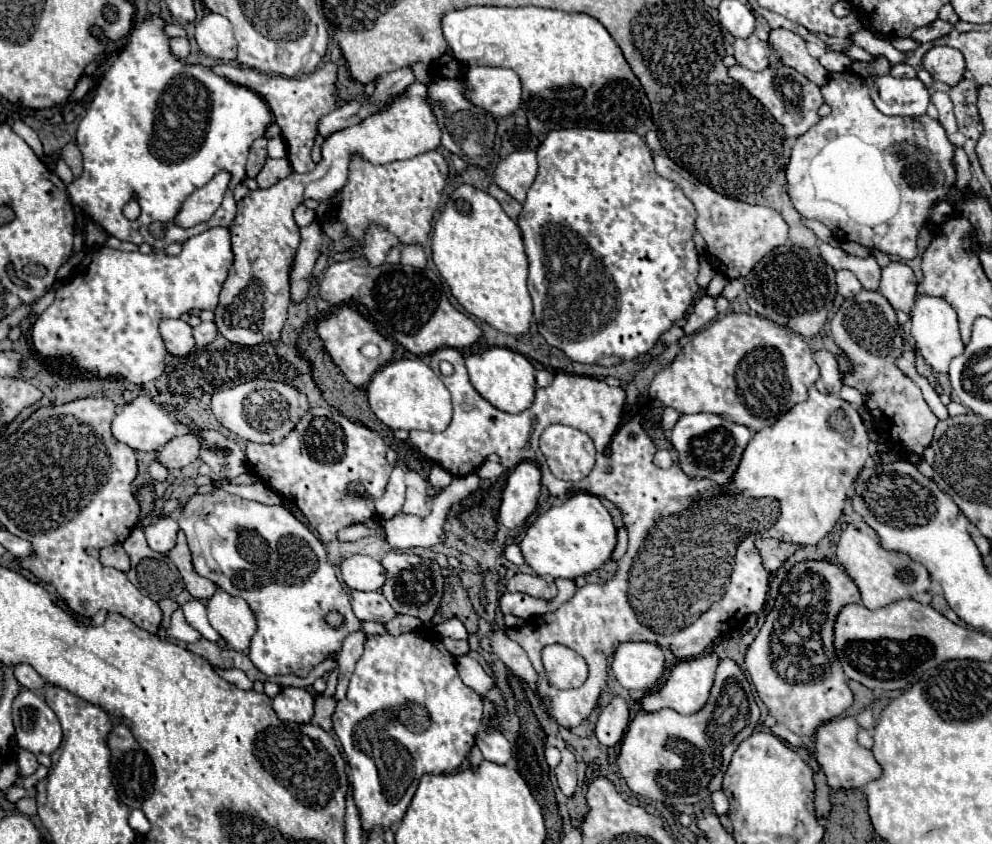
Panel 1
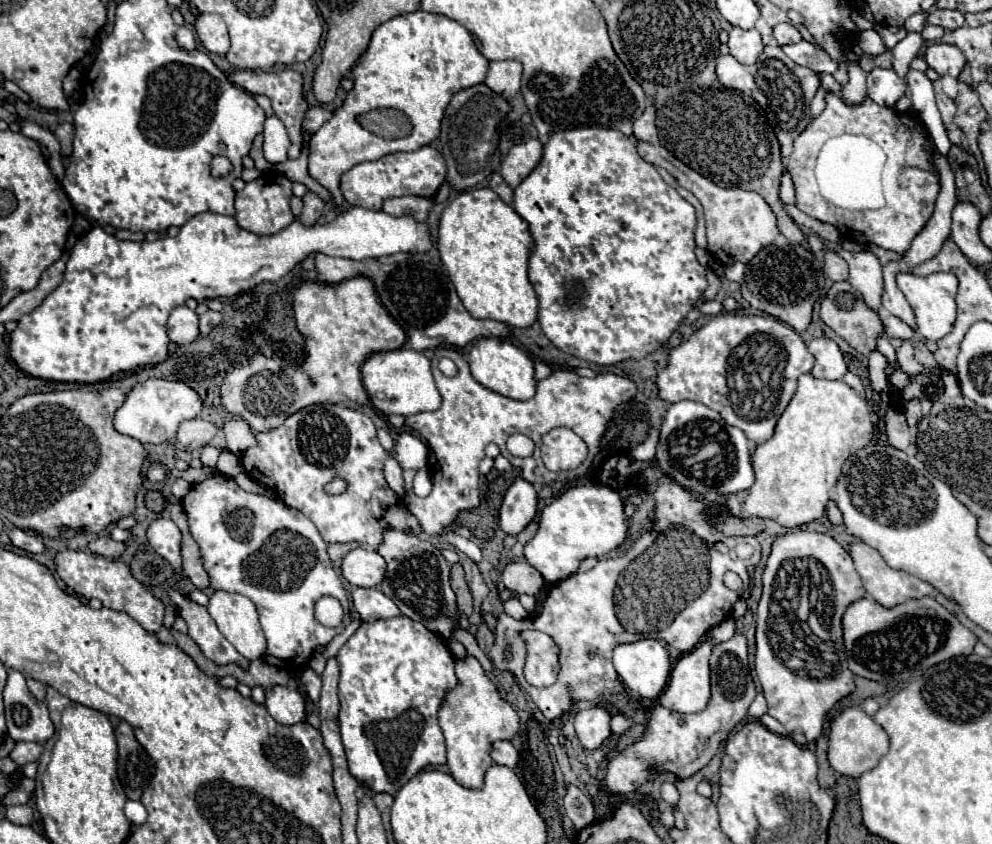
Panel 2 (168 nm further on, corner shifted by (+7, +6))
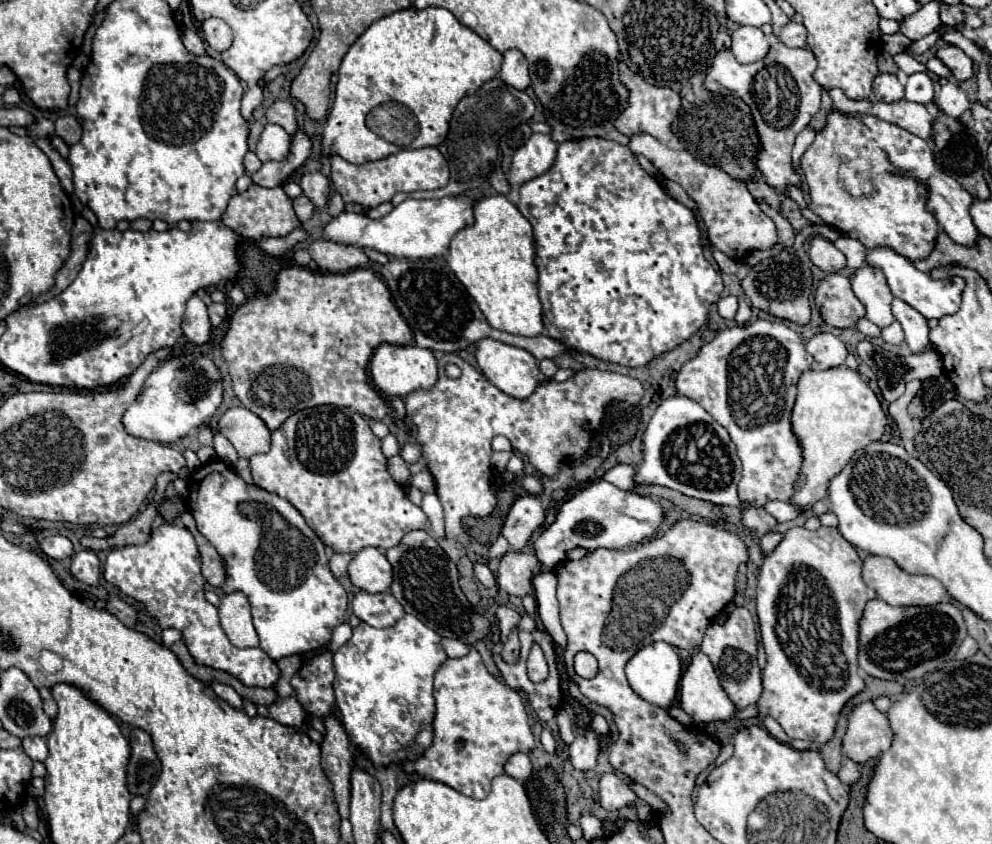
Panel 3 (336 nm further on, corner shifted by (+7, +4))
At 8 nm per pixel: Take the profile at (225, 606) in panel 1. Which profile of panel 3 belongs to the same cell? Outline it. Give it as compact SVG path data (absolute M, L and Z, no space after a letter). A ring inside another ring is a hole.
M242 593L224 595L218 605L218 615L220 615L220 625L234 647L240 649L260 647L260 639L252 623L250 603Z

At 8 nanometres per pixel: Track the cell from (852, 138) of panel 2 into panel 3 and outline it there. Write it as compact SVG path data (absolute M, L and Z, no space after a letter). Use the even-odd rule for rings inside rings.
M838 109L828 111L826 125L802 155L802 173L810 193L808 209L826 225L858 239L866 249L888 247L908 259L924 259L938 235L938 221L926 209L928 185L888 169L888 155L876 145L866 125Z

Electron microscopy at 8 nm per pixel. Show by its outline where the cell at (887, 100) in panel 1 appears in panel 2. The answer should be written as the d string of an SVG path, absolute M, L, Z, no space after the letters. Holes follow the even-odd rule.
M872 69L868 73L868 95L874 103L894 107L894 103L906 93L906 83L894 69Z

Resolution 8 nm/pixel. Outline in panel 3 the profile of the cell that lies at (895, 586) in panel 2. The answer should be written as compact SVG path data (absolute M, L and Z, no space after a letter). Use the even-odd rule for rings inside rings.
M868 555L864 559L864 563L862 563L862 579L888 605L920 605L920 607L928 607L928 605L936 605L936 603L942 603L942 601L948 599L948 593L946 593L944 585L938 579L926 577L926 575L908 575L900 567L896 567L896 563L892 559L888 559L888 557Z

